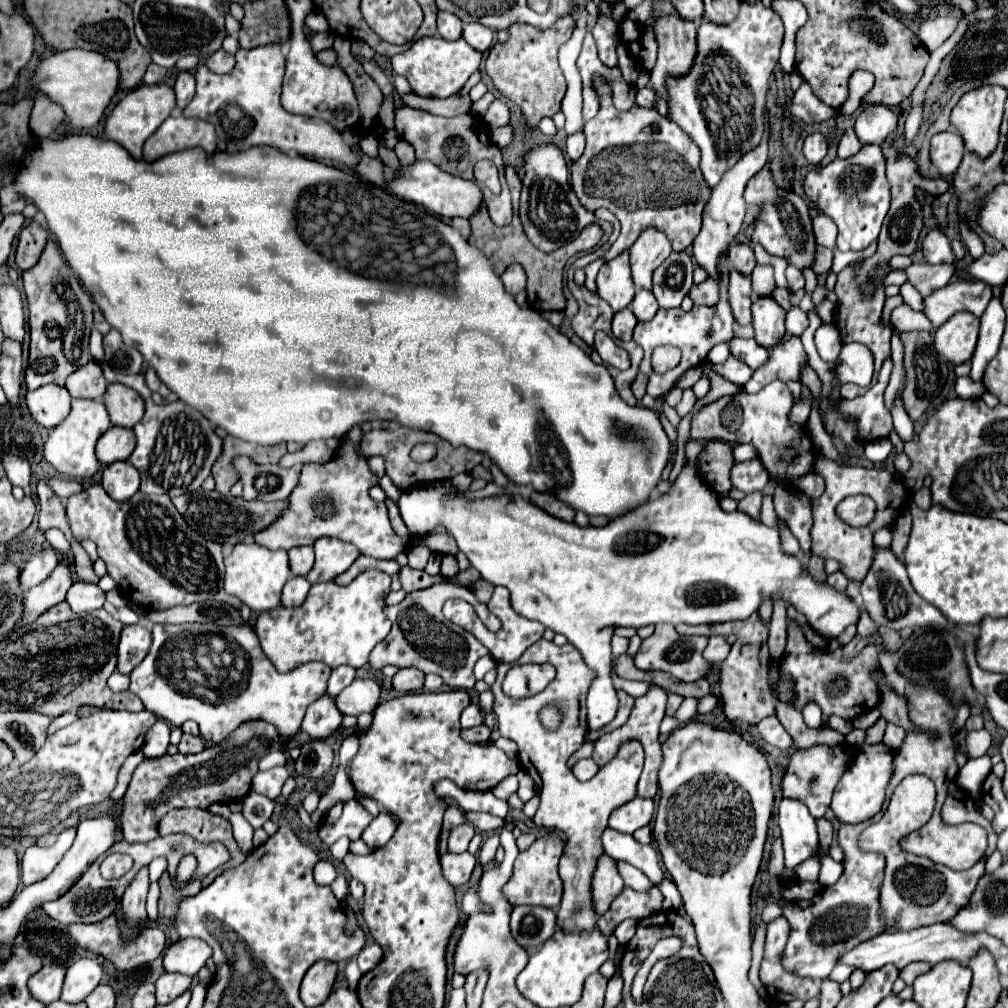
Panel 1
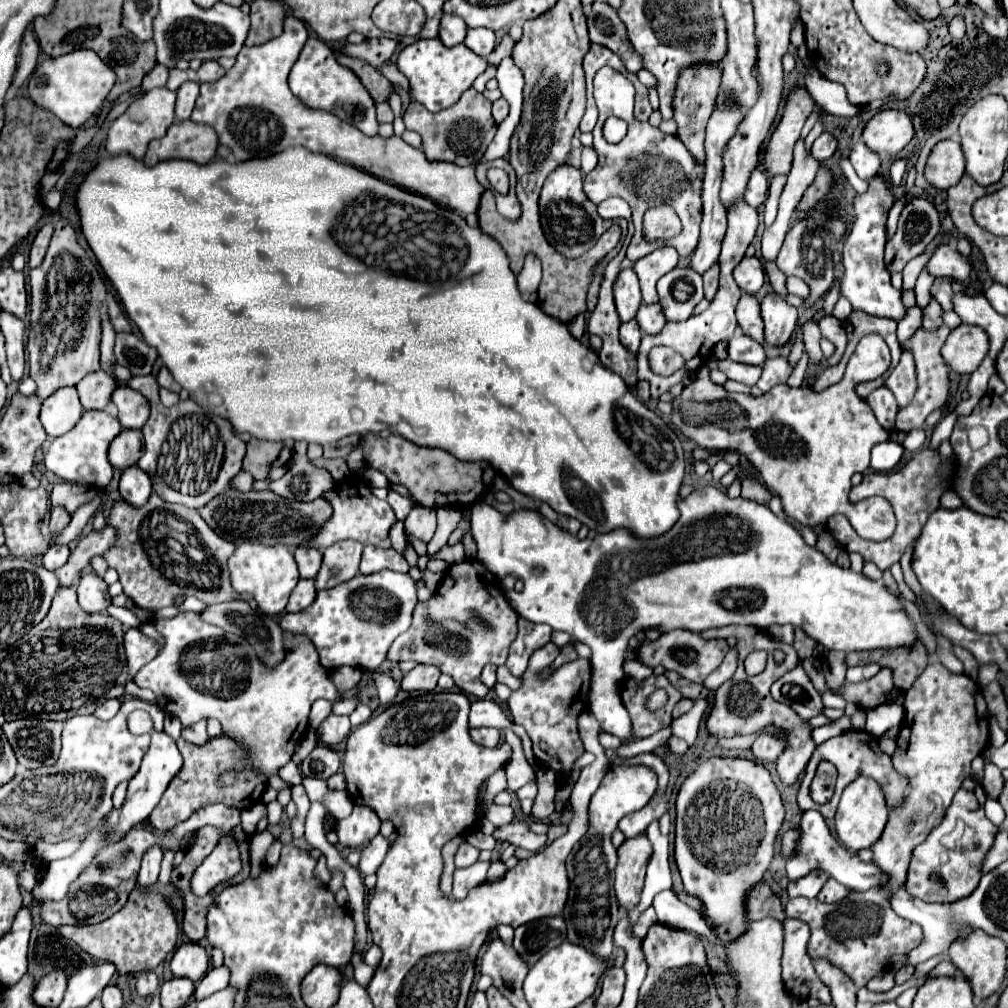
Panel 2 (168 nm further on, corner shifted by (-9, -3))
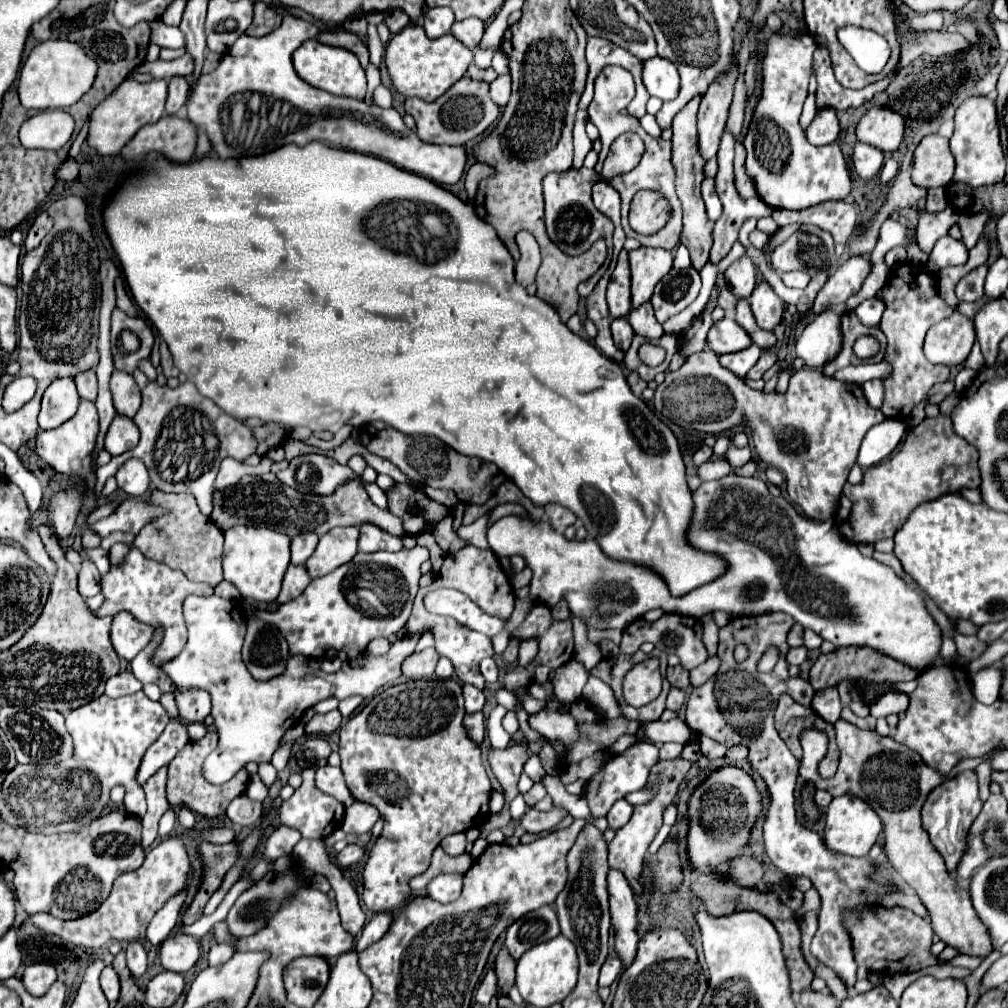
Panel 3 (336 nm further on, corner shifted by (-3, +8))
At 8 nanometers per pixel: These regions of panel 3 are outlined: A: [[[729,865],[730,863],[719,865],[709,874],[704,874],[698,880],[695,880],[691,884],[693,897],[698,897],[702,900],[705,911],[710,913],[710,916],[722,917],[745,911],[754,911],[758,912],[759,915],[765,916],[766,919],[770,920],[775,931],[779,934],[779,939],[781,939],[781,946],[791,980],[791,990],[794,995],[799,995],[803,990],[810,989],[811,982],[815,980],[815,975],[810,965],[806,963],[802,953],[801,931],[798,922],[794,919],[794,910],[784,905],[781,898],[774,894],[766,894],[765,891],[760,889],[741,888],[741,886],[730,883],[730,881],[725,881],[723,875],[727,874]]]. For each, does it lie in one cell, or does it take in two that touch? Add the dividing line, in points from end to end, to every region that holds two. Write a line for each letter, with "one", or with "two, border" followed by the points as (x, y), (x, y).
A: one

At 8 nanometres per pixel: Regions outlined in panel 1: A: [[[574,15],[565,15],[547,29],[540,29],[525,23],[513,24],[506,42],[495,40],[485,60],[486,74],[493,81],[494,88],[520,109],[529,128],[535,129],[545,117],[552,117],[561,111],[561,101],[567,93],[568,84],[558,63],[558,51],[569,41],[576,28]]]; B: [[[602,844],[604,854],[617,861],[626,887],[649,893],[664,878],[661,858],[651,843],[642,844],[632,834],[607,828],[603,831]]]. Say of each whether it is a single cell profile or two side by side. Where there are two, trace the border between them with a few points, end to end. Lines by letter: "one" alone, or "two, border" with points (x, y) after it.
A: one
B: two, border (617, 861), (627, 861), (637, 867), (654, 886)

